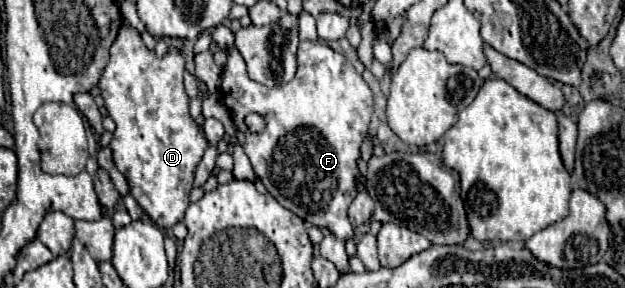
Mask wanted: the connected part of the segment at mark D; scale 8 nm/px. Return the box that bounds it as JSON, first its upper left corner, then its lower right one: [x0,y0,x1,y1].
[98,26,208,230]

